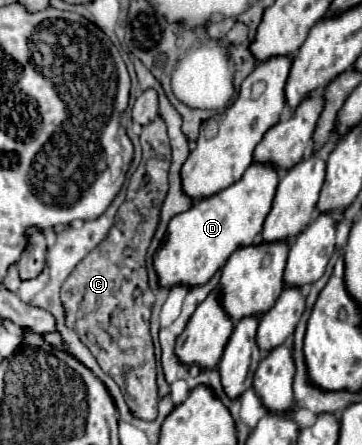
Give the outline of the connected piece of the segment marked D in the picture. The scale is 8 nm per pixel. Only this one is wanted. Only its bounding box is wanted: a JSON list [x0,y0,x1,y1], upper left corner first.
[153,163,277,287]

